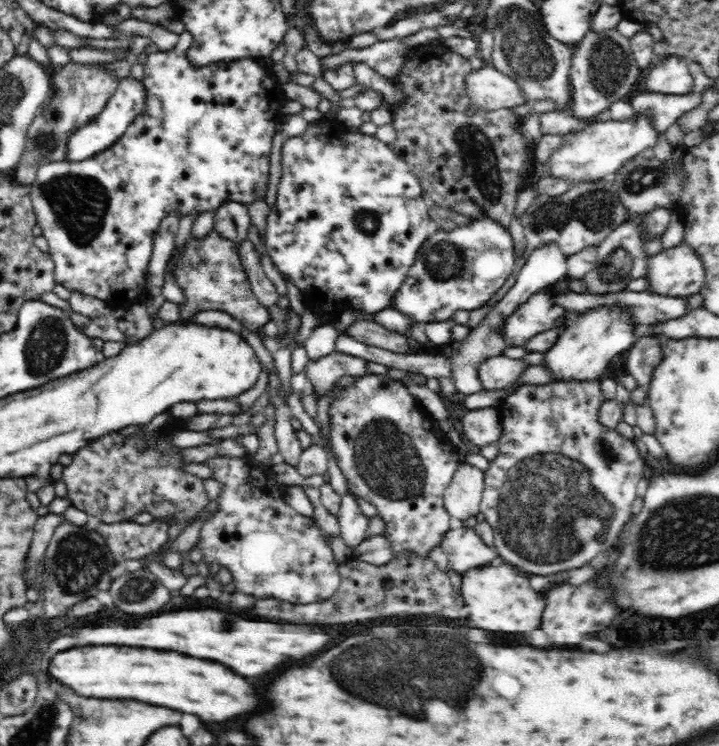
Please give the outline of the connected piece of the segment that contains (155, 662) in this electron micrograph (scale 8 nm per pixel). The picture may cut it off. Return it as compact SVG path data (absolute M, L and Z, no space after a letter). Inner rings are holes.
M80 646L58 652L50 660L47 674L80 696L150 702L196 714L208 722L232 720L260 708L254 686L242 676L222 664L180 656L176 652L152 652L150 648L128 646Z

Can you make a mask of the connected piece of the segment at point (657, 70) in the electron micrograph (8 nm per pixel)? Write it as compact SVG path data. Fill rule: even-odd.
M665 56L646 71L639 82L648 93L683 95L692 92L694 80L688 71L688 61L680 56Z

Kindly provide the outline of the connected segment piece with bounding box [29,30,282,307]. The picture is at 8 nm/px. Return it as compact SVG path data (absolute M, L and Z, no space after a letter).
M187 30L179 34L179 41L169 51L150 53L143 64L144 76L142 84L146 89L145 105L142 114L126 129L126 132L112 144L110 148L95 154L83 161L54 161L37 168L34 183L31 184L30 196L37 218L37 226L42 229L42 236L49 244L48 253L54 261L55 279L71 292L81 292L88 296L95 296L100 300L111 302L113 306L129 305L131 301L146 292L148 262L152 254L154 234L162 218L169 212L176 212L180 218L185 214L193 214L195 218L202 211L214 211L226 201L238 201L249 205L258 199L264 199L268 182L268 169L272 138L280 131L282 93L274 92L275 81L266 73L264 66L256 59L243 58L238 60L221 60L204 66L193 65L188 61L189 51L194 44L192 33Z

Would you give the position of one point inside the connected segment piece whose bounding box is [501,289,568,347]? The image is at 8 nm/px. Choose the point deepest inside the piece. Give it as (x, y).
(539, 313)

